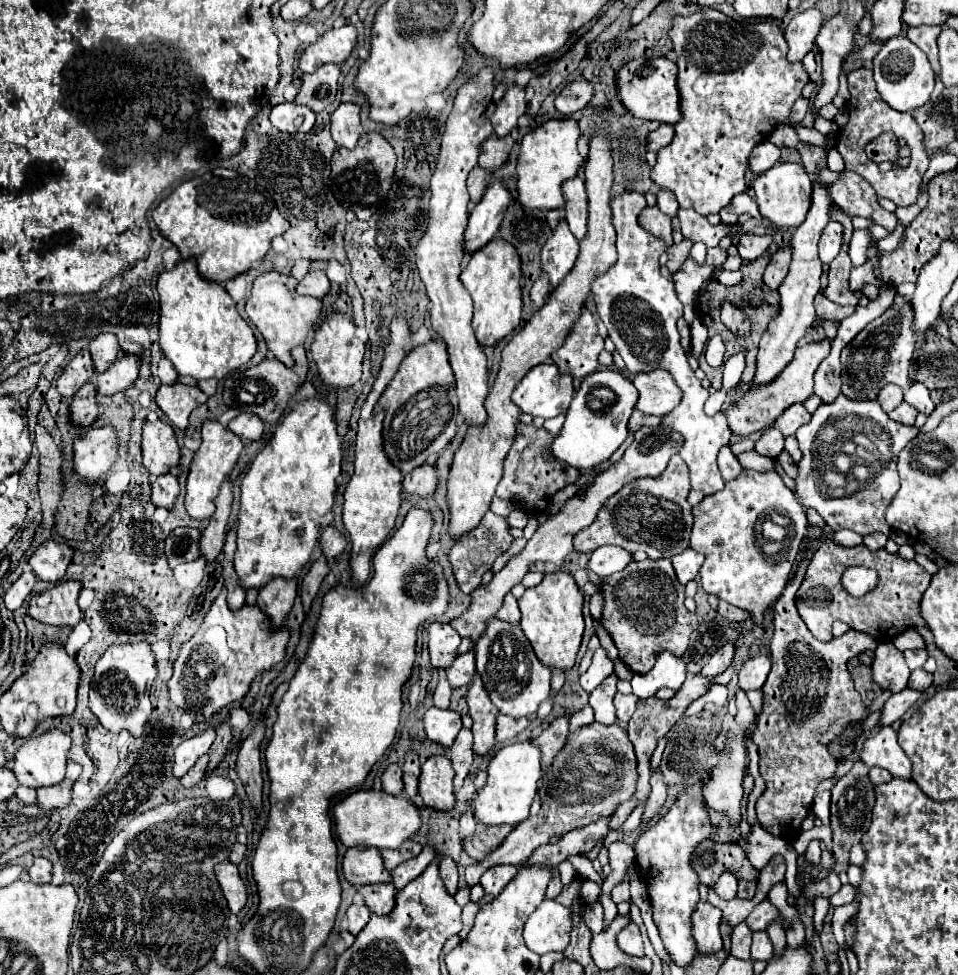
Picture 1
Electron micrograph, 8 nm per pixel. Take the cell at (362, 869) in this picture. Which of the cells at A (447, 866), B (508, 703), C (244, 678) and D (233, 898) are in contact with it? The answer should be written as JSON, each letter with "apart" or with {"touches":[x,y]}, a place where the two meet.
{"A":"apart","B":"apart","C":"apart","D":"apart"}

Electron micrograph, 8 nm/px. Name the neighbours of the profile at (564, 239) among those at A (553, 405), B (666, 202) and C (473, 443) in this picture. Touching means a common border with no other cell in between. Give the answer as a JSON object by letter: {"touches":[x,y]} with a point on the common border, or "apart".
{"A":"apart","B":"apart","C":{"touches":[570,270]}}

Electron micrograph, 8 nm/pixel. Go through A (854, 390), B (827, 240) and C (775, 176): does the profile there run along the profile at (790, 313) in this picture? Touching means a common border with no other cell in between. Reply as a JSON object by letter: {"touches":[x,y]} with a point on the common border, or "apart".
{"A":"apart","B":{"touches":[818,242]},"C":{"touches":[808,208]}}

